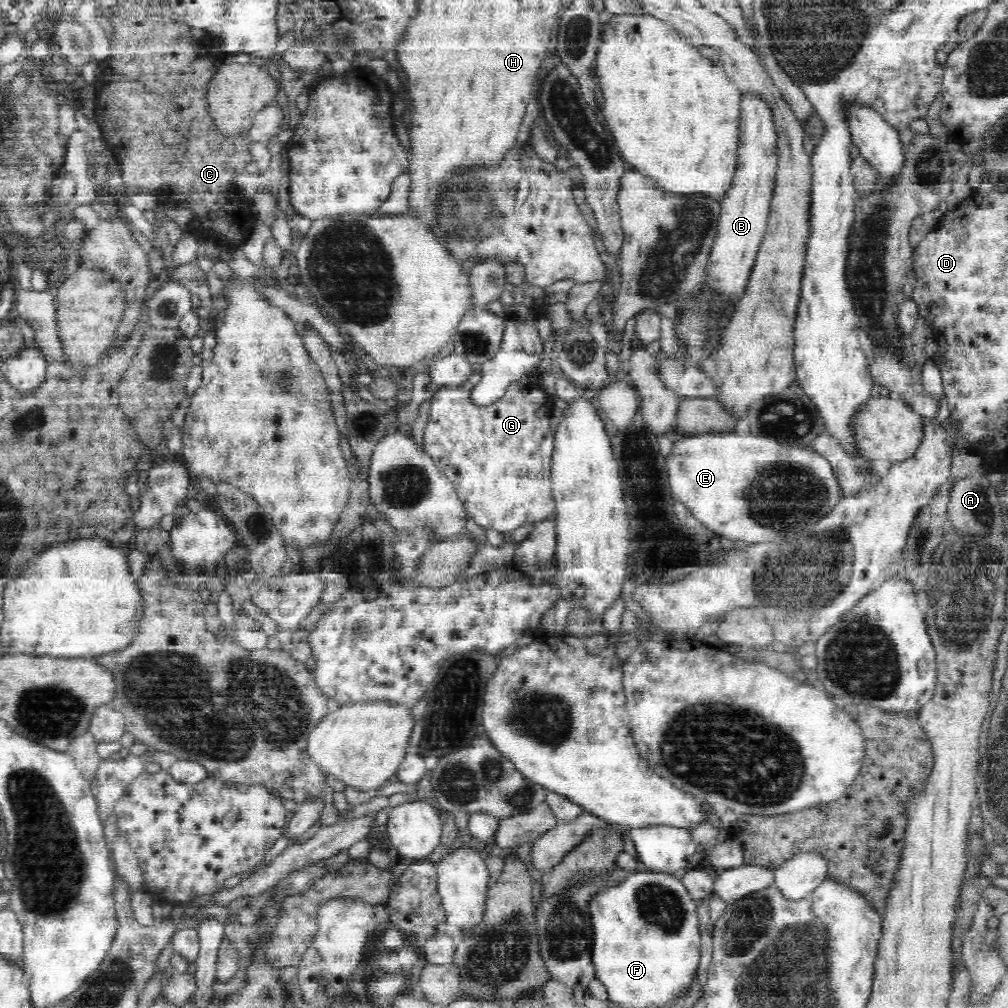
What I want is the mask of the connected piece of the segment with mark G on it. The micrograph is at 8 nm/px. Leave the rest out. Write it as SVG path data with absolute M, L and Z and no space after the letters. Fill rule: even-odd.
M529 373L514 380L504 396L492 404L478 404L473 400L473 390L481 382L478 379L474 377L473 382L468 380L461 387L439 387L433 394L423 444L426 452L453 481L474 522L486 531L512 534L516 528L544 521L555 513L550 476L554 444L553 430L549 425L551 402L540 389L538 377Z

